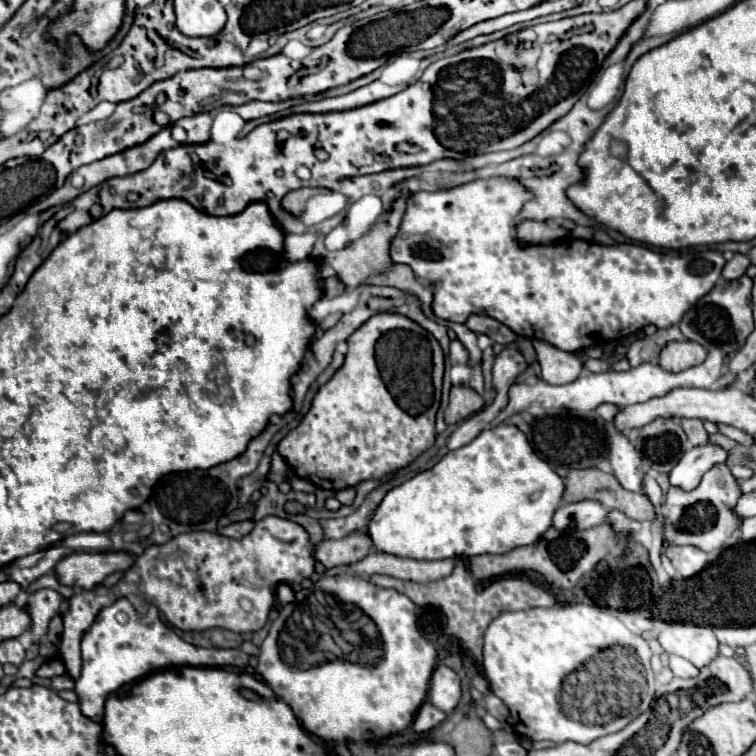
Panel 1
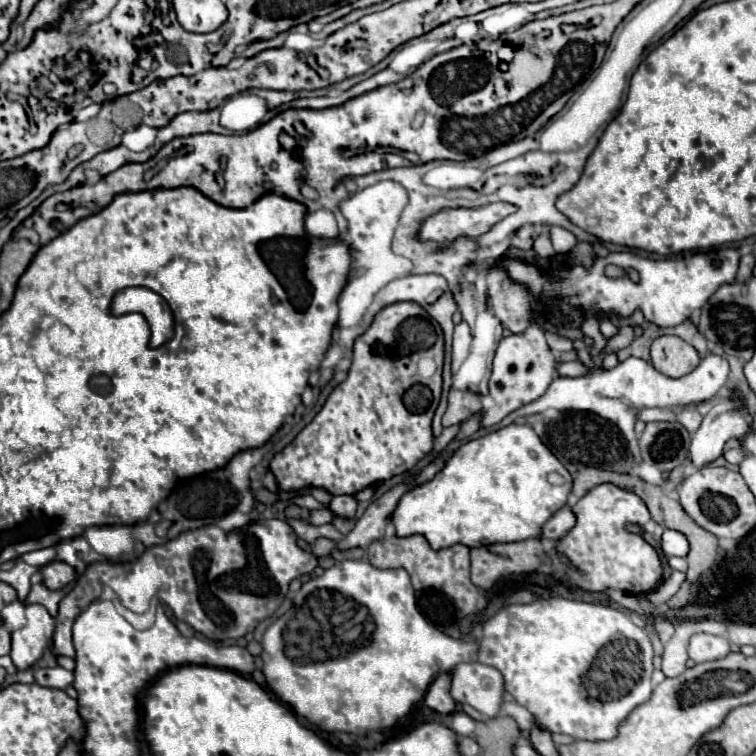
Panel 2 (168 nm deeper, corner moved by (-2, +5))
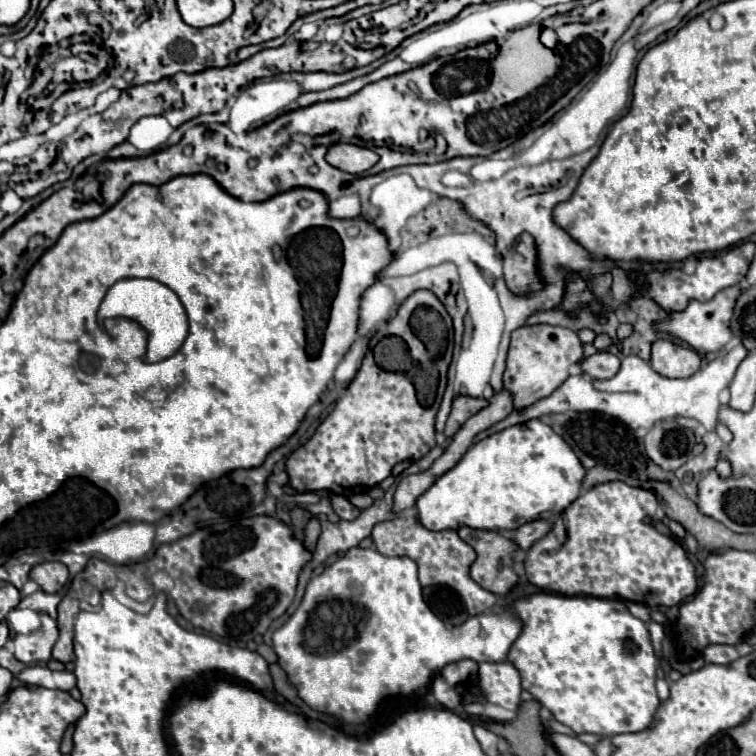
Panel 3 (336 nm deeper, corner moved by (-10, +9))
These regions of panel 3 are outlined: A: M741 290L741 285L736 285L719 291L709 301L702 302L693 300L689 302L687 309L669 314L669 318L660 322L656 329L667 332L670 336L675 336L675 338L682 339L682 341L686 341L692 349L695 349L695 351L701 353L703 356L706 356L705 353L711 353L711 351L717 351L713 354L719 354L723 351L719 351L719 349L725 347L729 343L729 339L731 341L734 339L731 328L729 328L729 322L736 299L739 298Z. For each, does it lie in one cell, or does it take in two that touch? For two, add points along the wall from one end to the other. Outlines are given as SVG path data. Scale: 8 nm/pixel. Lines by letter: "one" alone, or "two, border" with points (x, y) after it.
A: one

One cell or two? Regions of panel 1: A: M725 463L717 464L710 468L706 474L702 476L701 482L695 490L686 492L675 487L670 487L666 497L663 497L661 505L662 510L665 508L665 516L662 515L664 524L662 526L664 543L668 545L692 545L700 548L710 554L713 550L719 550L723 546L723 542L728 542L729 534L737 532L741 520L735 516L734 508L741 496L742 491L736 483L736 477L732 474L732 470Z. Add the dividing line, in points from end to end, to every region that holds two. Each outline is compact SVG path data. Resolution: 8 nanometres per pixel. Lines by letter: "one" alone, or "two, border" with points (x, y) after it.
A: one

